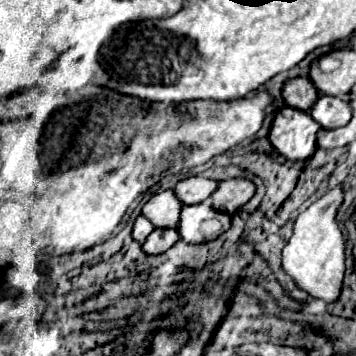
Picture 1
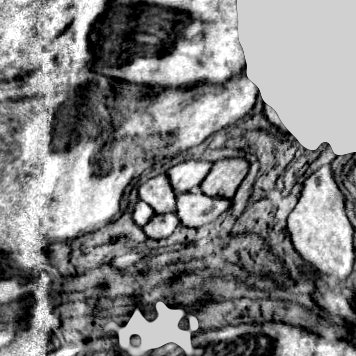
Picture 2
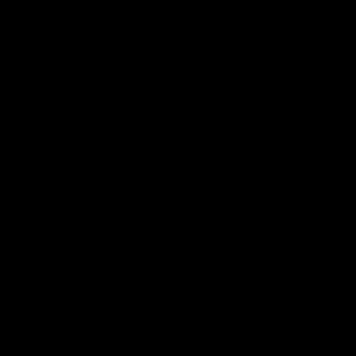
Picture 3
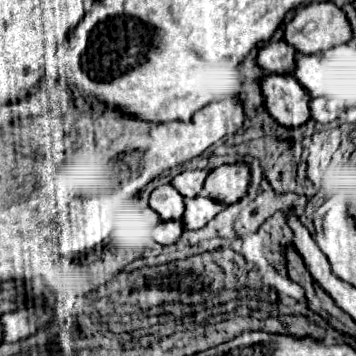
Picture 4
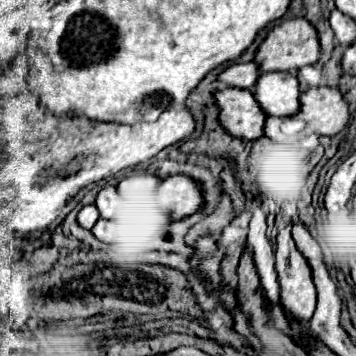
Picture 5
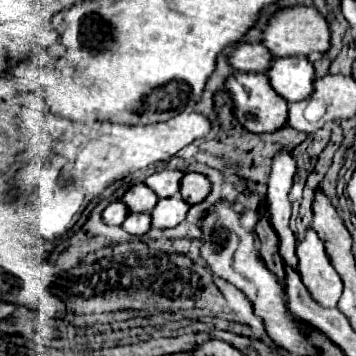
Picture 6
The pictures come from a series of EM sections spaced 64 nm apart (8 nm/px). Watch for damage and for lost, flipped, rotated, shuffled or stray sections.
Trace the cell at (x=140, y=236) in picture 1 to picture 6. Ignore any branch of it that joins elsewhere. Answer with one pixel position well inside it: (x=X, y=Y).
(x=116, y=214)

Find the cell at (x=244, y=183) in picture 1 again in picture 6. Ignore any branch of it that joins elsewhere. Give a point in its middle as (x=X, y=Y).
(x=195, y=188)

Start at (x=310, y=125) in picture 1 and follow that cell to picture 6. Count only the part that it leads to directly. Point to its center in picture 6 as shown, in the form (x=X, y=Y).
(x=259, y=109)

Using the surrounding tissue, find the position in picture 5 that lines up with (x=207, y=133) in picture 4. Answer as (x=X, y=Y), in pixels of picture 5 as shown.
(x=171, y=133)

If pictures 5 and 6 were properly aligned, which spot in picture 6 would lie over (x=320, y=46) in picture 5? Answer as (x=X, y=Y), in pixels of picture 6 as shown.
(x=338, y=36)

